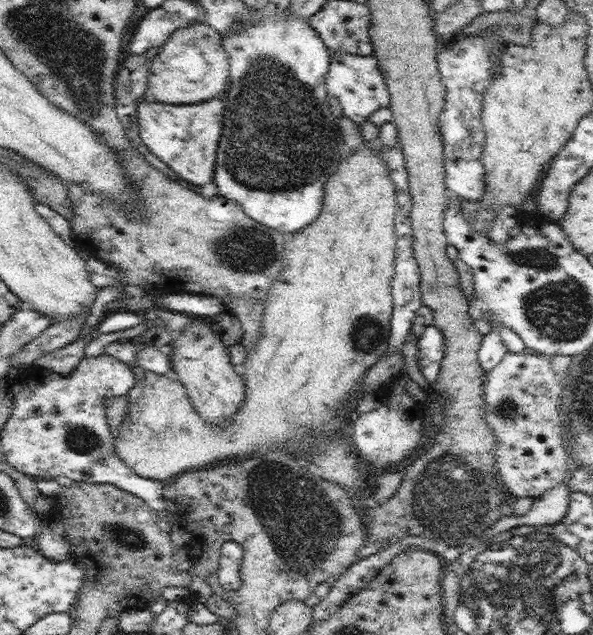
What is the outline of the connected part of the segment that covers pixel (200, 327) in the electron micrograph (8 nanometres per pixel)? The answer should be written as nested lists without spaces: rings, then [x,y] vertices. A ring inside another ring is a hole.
[[[192,317],[192,323],[185,325],[169,344],[173,348],[170,351],[173,376],[183,384],[189,402],[199,412],[201,420],[215,422],[217,426],[231,420],[233,414],[239,412],[246,390],[245,380],[231,365],[230,350],[223,344],[220,335],[220,332],[203,323],[200,317]]]

